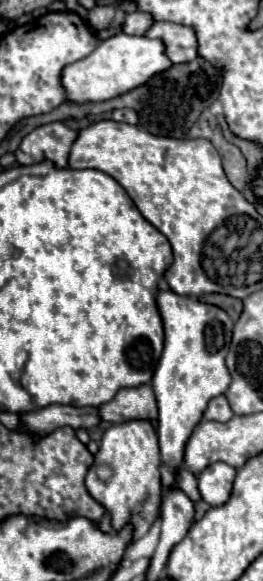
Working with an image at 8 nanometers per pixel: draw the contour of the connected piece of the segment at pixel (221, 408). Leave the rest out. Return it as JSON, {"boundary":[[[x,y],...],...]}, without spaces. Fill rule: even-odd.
{"boundary":[[[216,396],[208,402],[208,408],[204,412],[204,420],[216,420],[216,422],[228,422],[232,418],[232,408],[228,406],[226,396]]]}

